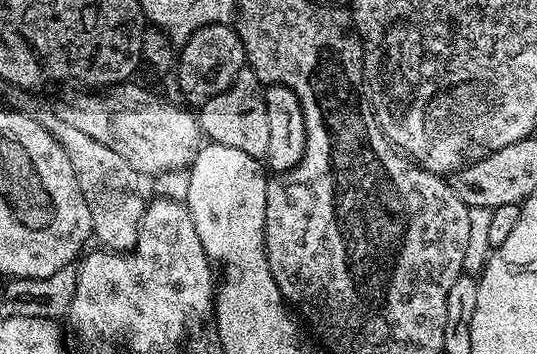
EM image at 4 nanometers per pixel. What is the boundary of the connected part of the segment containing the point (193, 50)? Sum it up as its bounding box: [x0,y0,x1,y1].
[174,24,245,107]

